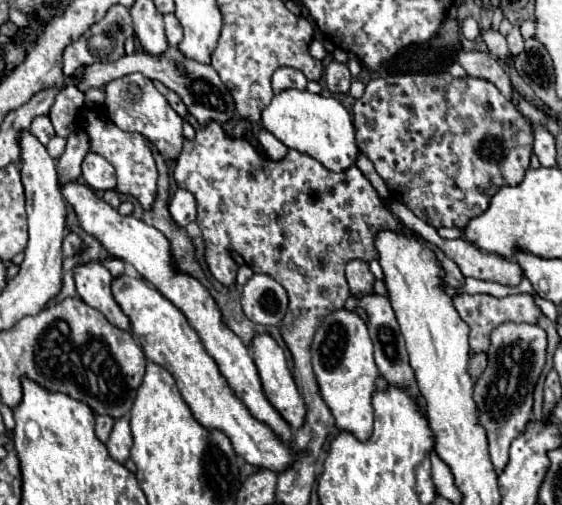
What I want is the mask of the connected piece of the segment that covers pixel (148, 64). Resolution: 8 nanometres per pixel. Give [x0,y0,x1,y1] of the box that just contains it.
[79,46,235,126]

